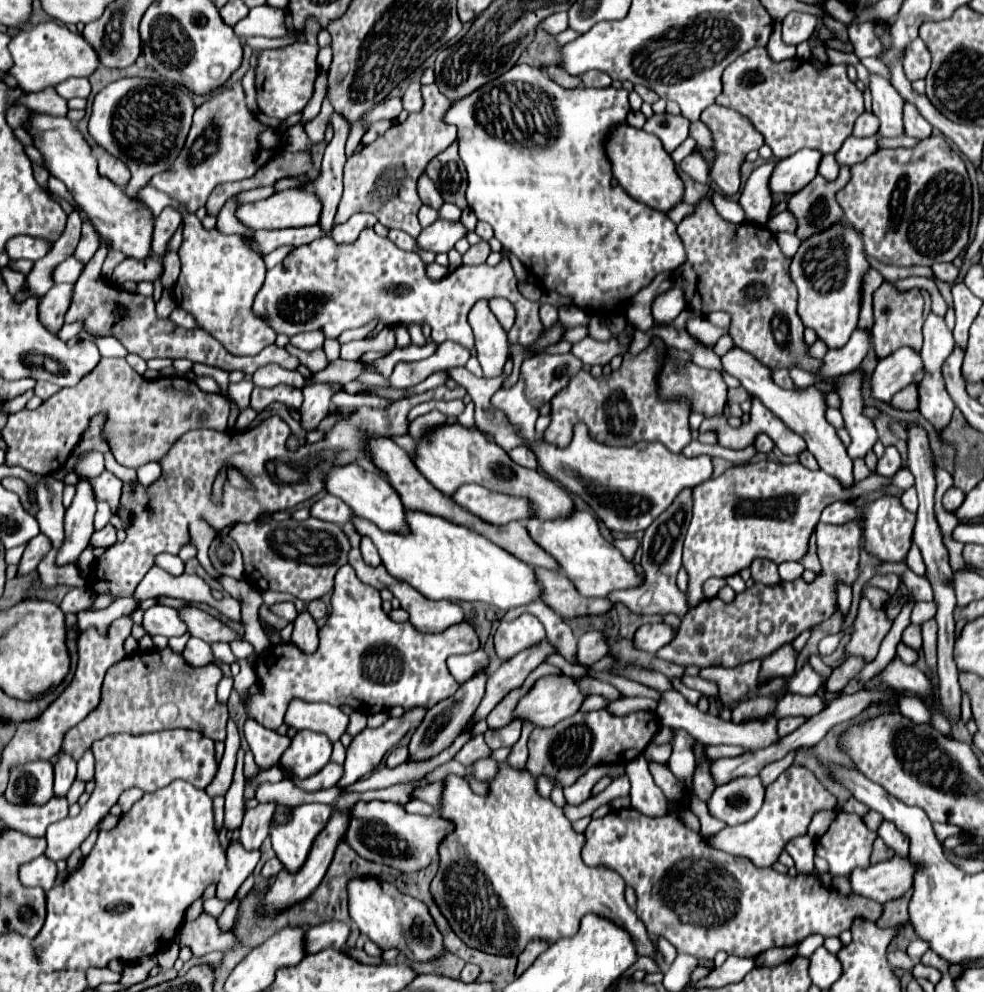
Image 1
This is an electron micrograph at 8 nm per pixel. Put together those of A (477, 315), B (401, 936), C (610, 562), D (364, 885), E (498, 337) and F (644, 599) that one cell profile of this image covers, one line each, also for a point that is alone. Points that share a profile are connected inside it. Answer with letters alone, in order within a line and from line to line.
A E
B D
C
F

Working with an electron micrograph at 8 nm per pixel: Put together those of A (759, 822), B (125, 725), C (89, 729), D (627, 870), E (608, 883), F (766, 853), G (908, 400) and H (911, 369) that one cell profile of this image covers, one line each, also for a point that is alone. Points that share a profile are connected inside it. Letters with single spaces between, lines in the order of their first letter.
A F
B C
D
E
G
H

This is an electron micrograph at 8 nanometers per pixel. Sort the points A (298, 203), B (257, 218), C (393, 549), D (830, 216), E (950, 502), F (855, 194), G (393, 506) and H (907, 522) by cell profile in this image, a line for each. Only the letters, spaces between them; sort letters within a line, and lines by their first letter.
A B
C
D
E
F
G
H

